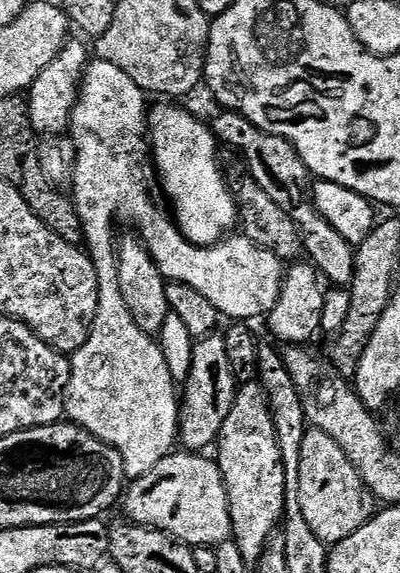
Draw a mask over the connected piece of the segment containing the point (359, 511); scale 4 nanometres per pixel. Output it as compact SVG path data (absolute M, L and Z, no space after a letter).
M308 429L301 440L297 485L301 516L305 524L309 524L313 536L328 548L353 536L353 532L357 532L357 528L365 525L376 513L377 499L361 480L357 468L353 468L338 444L320 430Z

